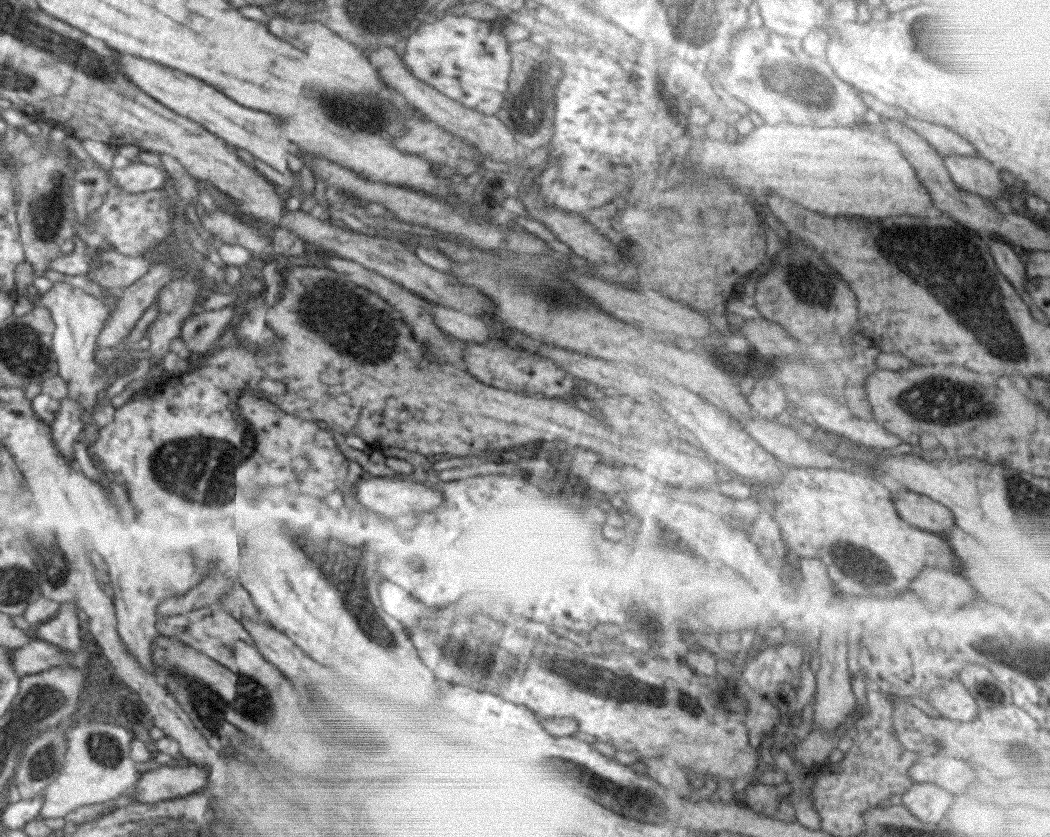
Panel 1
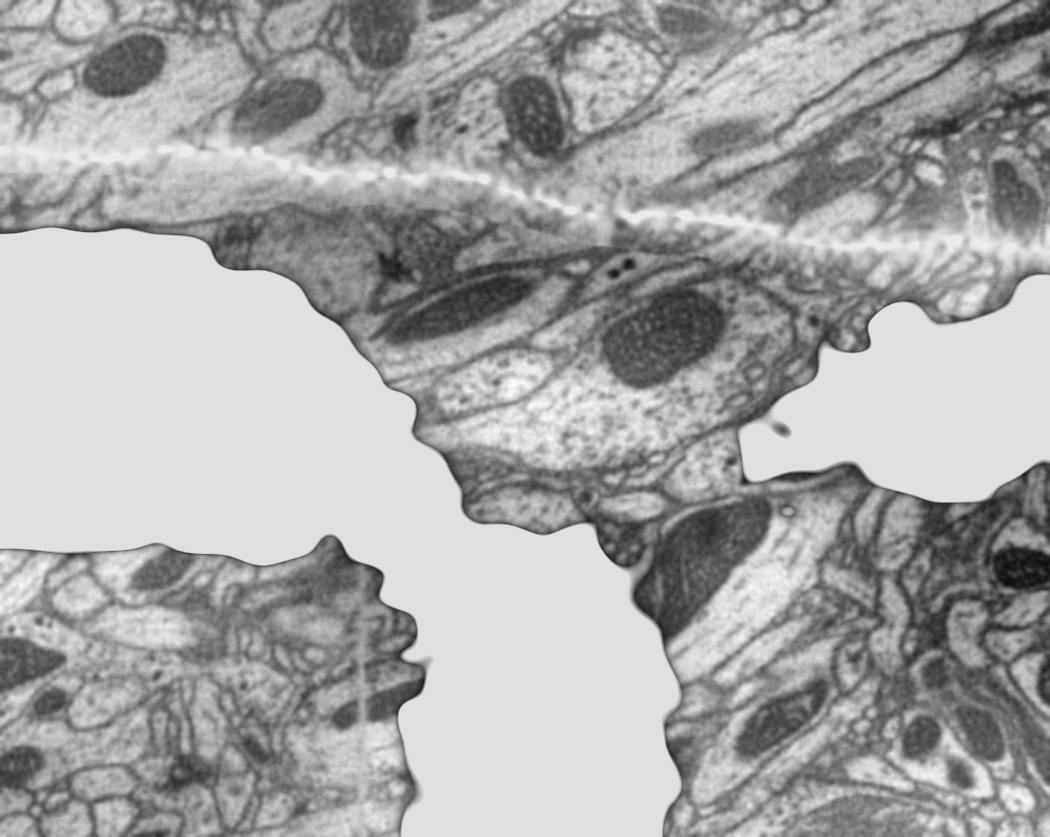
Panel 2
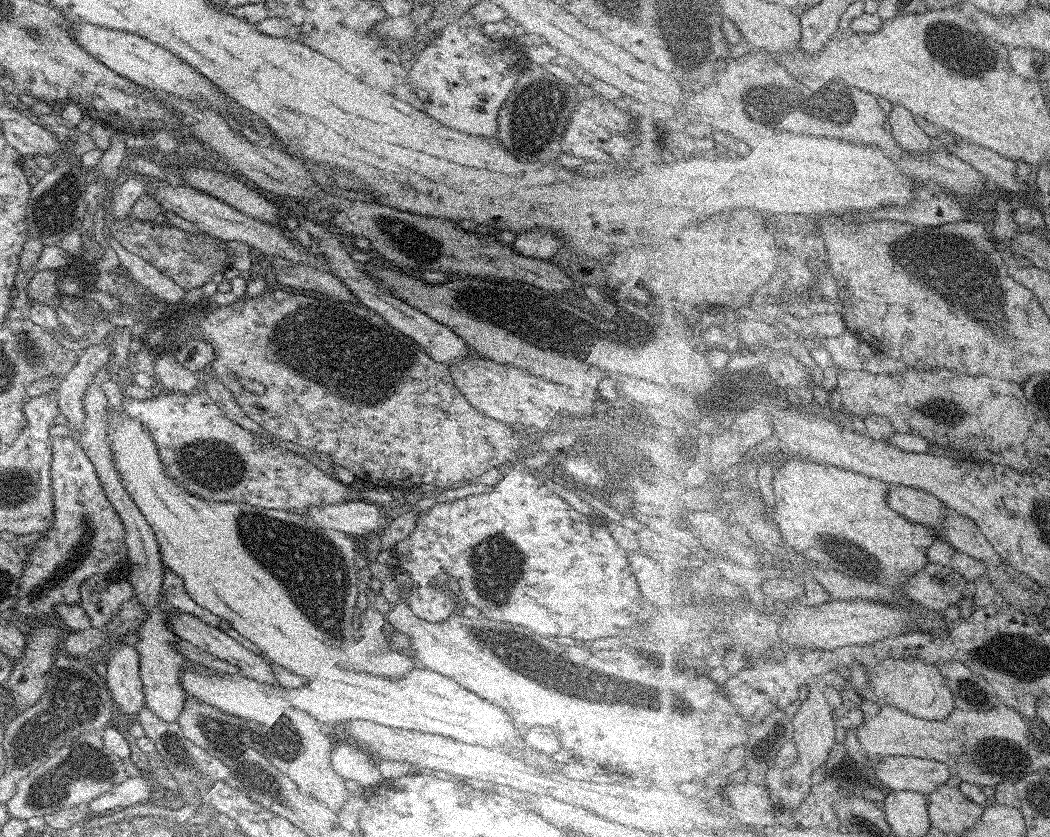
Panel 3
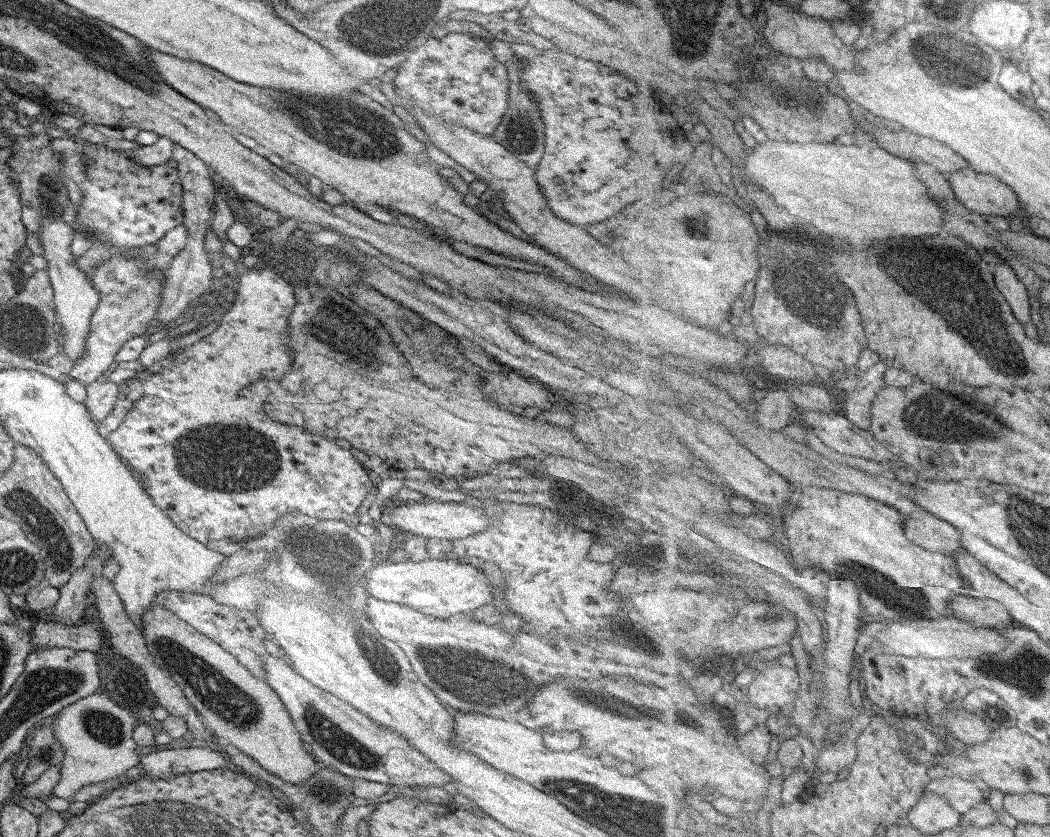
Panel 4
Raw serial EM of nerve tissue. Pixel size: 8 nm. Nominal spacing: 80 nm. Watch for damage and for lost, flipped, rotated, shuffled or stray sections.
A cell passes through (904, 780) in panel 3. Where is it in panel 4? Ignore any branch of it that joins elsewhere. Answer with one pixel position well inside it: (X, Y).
(965, 794)

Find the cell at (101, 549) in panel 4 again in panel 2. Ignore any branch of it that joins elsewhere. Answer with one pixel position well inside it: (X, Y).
(966, 619)

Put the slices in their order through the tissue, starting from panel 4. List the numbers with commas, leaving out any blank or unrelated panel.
4, 1, 2, 3

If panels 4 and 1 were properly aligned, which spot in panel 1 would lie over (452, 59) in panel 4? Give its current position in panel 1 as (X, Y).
(456, 43)

